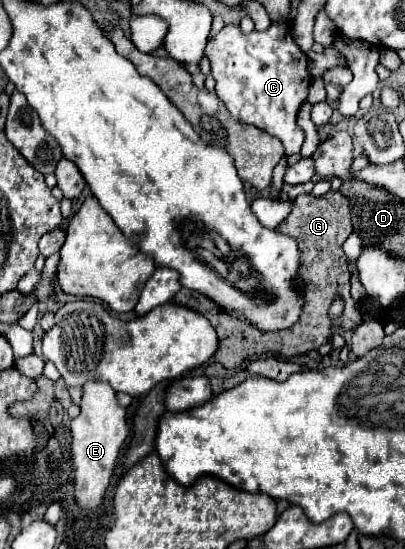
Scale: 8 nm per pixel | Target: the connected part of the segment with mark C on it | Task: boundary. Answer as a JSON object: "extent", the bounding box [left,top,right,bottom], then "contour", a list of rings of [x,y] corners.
{"extent":[205,22,311,156],"contour":[[[271,22],[265,32],[243,34],[239,24],[225,24],[221,32],[207,42],[205,54],[211,60],[211,74],[217,82],[215,92],[239,122],[253,124],[267,134],[279,138],[285,156],[301,150],[305,134],[297,126],[297,112],[307,100],[311,74],[307,70],[307,54],[293,40],[287,22]]]}

